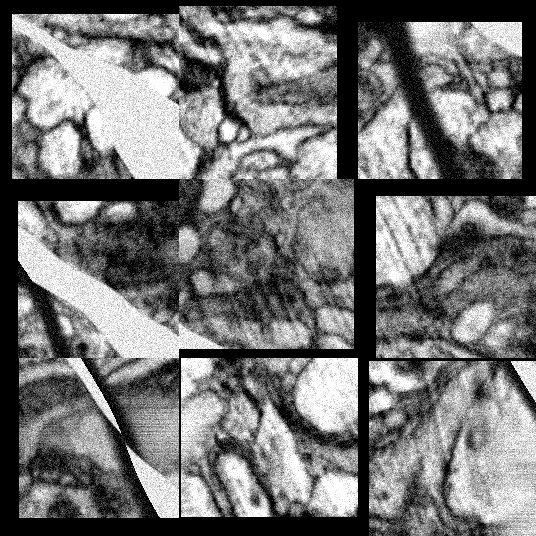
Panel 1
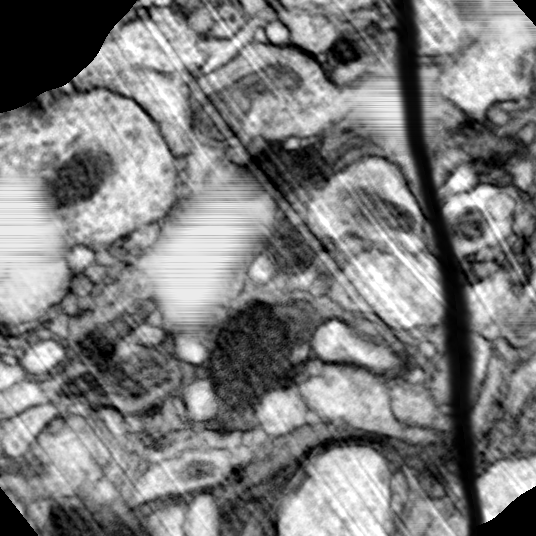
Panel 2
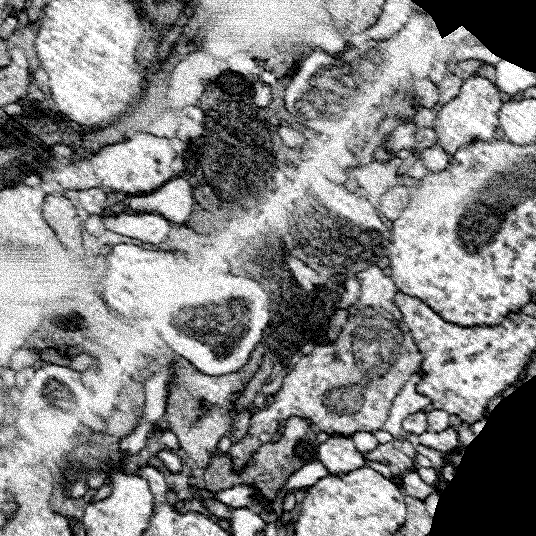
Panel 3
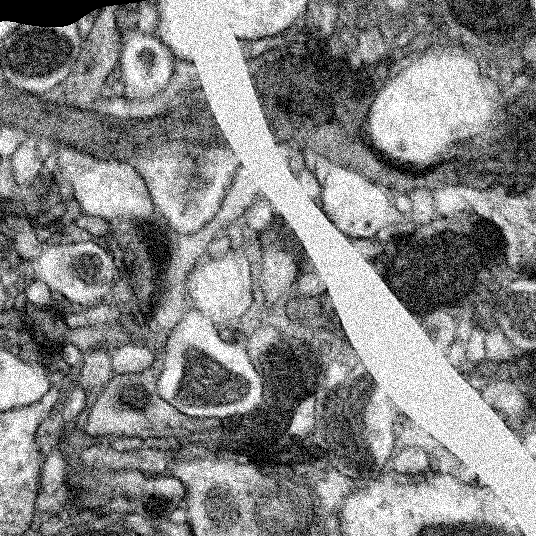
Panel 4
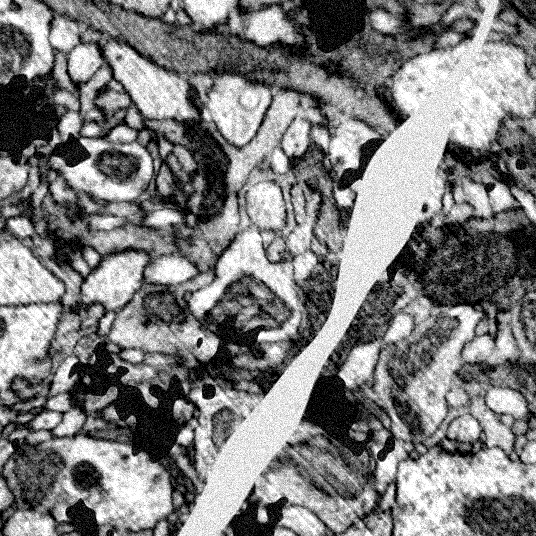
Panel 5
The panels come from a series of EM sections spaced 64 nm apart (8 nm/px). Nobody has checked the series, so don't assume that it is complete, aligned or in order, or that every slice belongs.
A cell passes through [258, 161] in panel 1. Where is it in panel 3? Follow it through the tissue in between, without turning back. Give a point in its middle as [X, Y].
[417, 423]

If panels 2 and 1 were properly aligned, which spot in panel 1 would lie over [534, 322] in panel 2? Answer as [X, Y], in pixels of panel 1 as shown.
[69, 383]

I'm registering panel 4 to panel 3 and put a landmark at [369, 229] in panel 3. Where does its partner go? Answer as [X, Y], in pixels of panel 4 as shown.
[372, 453]

